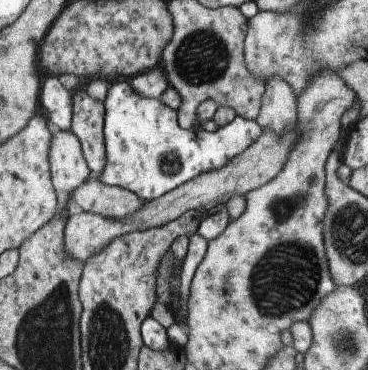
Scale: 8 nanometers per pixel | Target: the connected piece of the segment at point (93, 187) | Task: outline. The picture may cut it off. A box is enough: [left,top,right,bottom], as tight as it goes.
[70,178,146,218]

